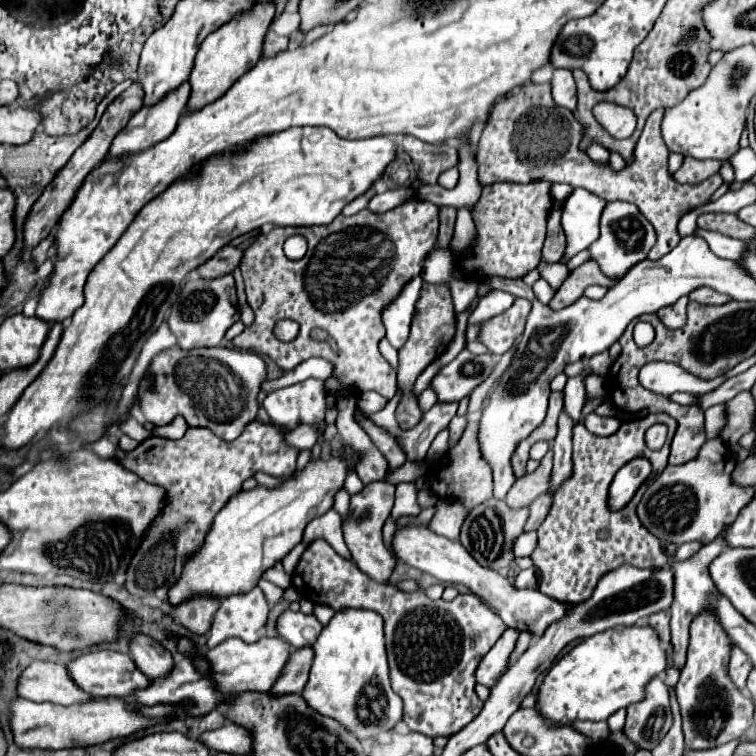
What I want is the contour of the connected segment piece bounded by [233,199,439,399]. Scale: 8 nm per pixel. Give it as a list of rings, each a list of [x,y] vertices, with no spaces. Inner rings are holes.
[[[409,199],[407,203],[401,203],[399,207],[375,215],[371,211],[361,211],[353,217],[337,215],[333,223],[325,227],[275,227],[267,235],[259,235],[253,245],[245,249],[245,255],[241,259],[241,273],[245,281],[245,293],[247,301],[251,301],[251,309],[255,313],[255,321],[251,327],[247,327],[241,335],[233,339],[233,345],[237,349],[245,349],[257,355],[271,357],[283,371],[295,369],[299,363],[321,357],[329,363],[333,363],[333,377],[353,395],[365,393],[365,391],[377,391],[383,397],[391,399],[397,391],[397,377],[391,365],[383,359],[379,353],[379,341],[385,337],[385,327],[381,321],[383,309],[393,303],[401,289],[417,275],[423,273],[423,261],[437,245],[437,233],[439,233],[439,207],[423,201],[423,199]],[[301,235],[309,243],[309,251],[299,261],[289,261],[283,253],[283,243],[287,237]],[[279,319],[293,319],[301,325],[299,335],[293,341],[281,341],[271,339],[271,331],[277,325]],[[319,327],[325,329],[331,339],[339,347],[339,355],[333,353],[331,345],[327,341],[315,341],[311,337],[311,331]]]

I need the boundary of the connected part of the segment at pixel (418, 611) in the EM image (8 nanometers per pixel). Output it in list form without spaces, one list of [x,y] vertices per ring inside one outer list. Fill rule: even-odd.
[[[315,539],[301,555],[293,587],[301,597],[333,609],[373,609],[385,619],[385,641],[393,691],[403,699],[403,721],[411,731],[427,737],[453,737],[481,711],[483,701],[475,695],[473,667],[507,629],[481,599],[471,593],[453,601],[431,601],[423,591],[405,593],[373,581],[351,561],[335,553],[325,539]]]

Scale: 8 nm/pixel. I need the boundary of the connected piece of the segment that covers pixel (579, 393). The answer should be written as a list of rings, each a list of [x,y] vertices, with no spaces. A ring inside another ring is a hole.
[[[583,375],[579,377],[571,377],[569,383],[565,385],[565,413],[573,417],[575,423],[579,423],[581,419],[581,409],[585,405],[585,387],[583,387]]]

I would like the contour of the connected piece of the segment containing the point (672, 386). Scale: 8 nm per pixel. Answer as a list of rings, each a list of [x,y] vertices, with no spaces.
[[[665,361],[647,363],[639,373],[639,383],[647,391],[663,395],[663,397],[677,393],[677,391],[693,393],[693,395],[707,393],[707,391],[713,391],[715,387],[719,387],[723,381],[725,381],[725,377],[715,377],[711,381],[699,379],[699,377],[687,373],[685,369],[681,369],[679,365],[665,363]]]

